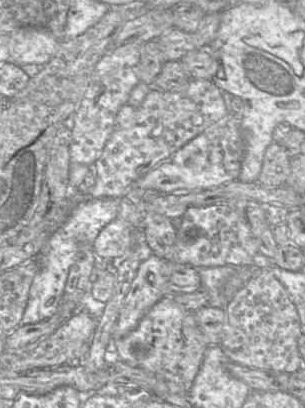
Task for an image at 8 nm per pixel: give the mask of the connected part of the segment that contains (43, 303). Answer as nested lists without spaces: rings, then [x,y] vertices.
[[[99,198],[79,204],[64,224],[48,238],[38,254],[40,268],[30,287],[28,302],[21,320],[22,325],[47,320],[58,310],[70,267],[81,247],[92,246],[102,228],[117,217],[119,202],[120,199],[116,198]]]

